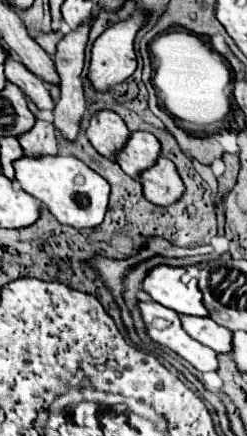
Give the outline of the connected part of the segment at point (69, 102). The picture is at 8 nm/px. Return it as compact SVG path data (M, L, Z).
M80 26L74 32L68 32L60 42L58 42L58 50L54 54L54 64L60 76L60 88L62 88L62 98L58 100L56 108L54 108L54 126L56 130L68 138L74 140L78 136L78 126L82 116L86 114L86 100L84 100L84 92L82 92L82 66L84 66L84 46L88 40L88 30L90 26Z

